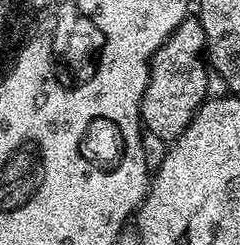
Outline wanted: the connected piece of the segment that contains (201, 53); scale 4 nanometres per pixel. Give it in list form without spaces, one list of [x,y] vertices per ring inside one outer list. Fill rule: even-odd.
[[[186,16],[177,31],[153,53],[147,88],[141,100],[142,127],[172,144],[185,131],[187,124],[191,124],[202,102],[206,101],[208,74],[203,24],[200,17]]]

